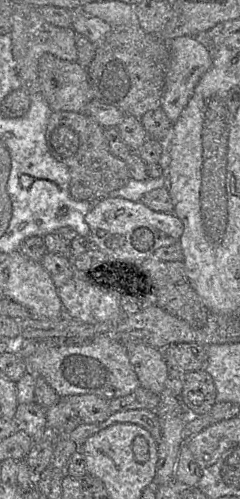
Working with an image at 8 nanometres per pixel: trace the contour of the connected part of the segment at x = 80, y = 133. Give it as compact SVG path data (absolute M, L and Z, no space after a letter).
M51 112L46 143L52 156L67 166L70 173L70 195L79 201L97 202L124 187L130 180L125 161L110 150L105 128L85 112Z

